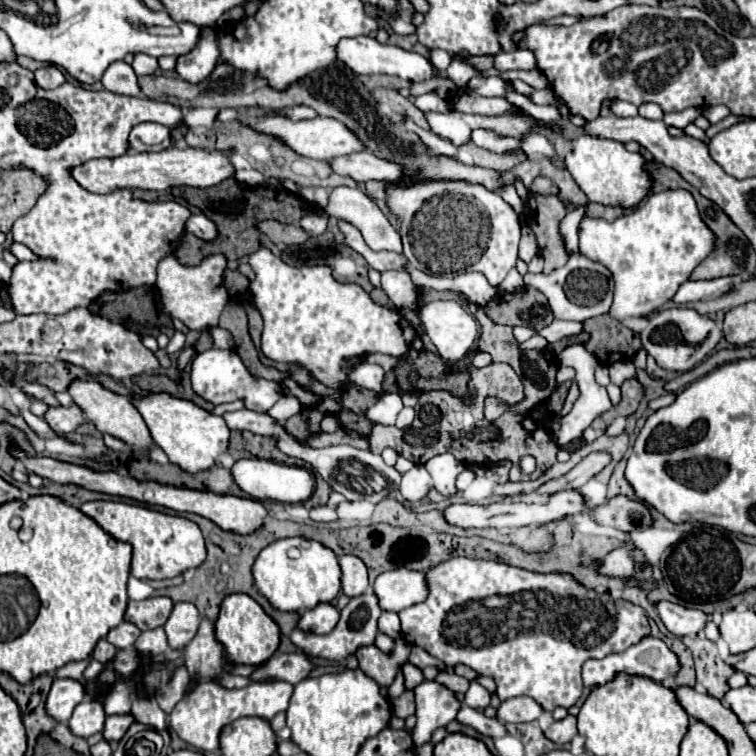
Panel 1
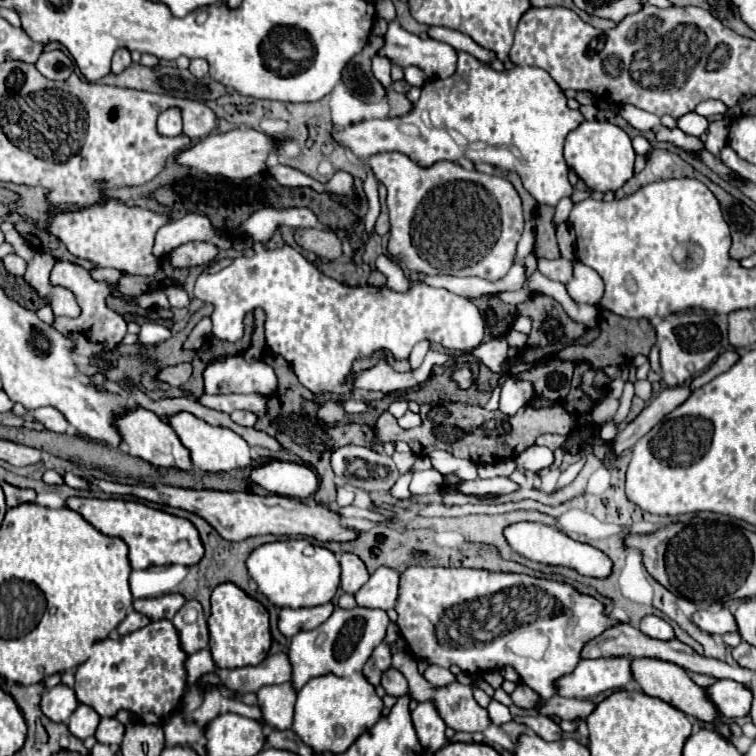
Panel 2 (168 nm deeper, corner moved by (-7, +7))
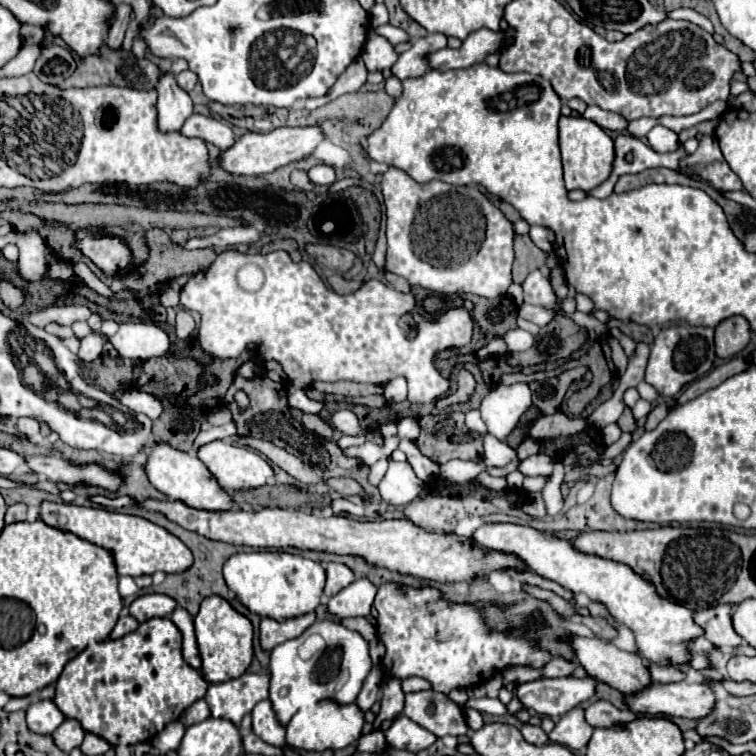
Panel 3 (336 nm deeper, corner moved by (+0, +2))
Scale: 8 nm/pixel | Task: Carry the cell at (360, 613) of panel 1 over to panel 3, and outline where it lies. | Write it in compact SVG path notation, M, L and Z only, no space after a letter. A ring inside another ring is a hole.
M330 619L316 621L298 639L284 641L270 651L270 667L268 667L268 671L270 671L270 695L268 695L268 699L272 703L272 709L276 713L278 723L286 727L306 697L312 697L314 701L330 699L338 705L354 703L360 689L362 689L362 683L372 667L374 667L374 663L368 655L368 641L360 633L350 631L342 623L336 623ZM312 633L318 633L326 639L326 649L314 653L310 659L304 661L298 655L298 647Z

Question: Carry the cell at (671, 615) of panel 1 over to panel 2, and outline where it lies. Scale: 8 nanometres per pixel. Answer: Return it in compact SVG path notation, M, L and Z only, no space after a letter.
M723 608L719 612L709 612L709 610L699 610L693 614L693 624L701 628L707 634L725 634L725 632L735 632L737 624L733 614Z

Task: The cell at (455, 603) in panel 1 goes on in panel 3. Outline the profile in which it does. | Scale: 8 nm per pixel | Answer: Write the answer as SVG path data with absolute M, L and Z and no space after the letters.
M394 583L378 587L374 597L376 629L386 647L382 667L388 677L422 677L434 691L448 695L452 689L466 689L482 685L490 675L504 671L508 665L542 667L550 661L550 653L540 651L534 643L522 639L520 631L512 635L492 633L486 629L480 611L472 605L448 605L438 599L438 591L406 589L398 591Z

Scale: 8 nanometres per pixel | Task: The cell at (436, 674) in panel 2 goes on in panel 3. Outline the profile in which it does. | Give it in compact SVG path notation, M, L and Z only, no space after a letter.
M410 677L410 679L402 681L402 691L404 693L410 693L410 691L416 693L416 691L426 691L426 689L430 689L430 683L420 679L420 677Z

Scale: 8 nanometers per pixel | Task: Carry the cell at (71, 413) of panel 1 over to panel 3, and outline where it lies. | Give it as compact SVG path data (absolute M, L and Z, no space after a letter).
M22 417L22 419L18 419L16 427L18 427L18 431L22 433L22 437L32 437L32 435L36 435L36 433L38 433L38 429L40 429L40 423L38 423L36 419Z

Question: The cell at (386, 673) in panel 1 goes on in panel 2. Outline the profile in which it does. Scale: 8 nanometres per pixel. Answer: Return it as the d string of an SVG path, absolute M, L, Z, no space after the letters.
M393 666L383 672L383 676L381 676L381 686L383 686L383 688L387 690L387 694L391 694L391 696L401 696L401 694L405 694L405 692L409 690L405 676L403 676L397 668L393 668Z

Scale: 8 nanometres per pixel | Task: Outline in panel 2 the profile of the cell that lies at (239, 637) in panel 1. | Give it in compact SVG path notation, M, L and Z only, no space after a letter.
M219 584L211 596L211 618L209 618L209 646L213 660L219 668L239 668L239 666L255 666L267 658L271 648L271 626L267 608L245 594L235 584Z

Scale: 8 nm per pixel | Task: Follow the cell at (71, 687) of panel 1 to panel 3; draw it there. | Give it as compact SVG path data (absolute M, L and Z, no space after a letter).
M36 701L26 711L28 729L32 733L38 733L38 735L52 735L56 731L56 727L60 727L60 723L64 719L66 717L54 705L54 701Z

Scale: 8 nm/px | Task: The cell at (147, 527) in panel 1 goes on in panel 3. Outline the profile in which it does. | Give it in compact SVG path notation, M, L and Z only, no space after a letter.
M52 501L40 503L40 517L50 527L74 533L80 539L86 539L86 541L110 551L114 557L114 565L116 565L118 575L138 577L138 575L152 575L156 571L184 573L194 563L190 549L178 537L174 537L164 527L158 527L142 517L94 509L94 507L52 503Z

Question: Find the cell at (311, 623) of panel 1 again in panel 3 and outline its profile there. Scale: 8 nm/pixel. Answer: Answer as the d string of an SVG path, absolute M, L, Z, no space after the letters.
M306 613L300 617L292 617L286 621L274 621L274 619L262 619L260 623L260 645L264 651L272 651L276 645L300 637L312 623L316 621L314 613Z

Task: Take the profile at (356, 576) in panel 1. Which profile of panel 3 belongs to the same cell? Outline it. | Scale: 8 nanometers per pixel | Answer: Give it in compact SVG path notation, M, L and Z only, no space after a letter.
M328 563L326 565L326 587L324 587L324 595L332 597L338 591L342 591L344 587L348 587L354 581L354 573L342 565L342 563Z

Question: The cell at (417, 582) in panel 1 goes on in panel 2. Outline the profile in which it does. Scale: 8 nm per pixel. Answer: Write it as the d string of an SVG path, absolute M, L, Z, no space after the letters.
M379 568L369 582L355 594L359 606L369 606L369 608L381 608L381 610L391 610L397 604L397 580L399 572L393 572L393 568Z

